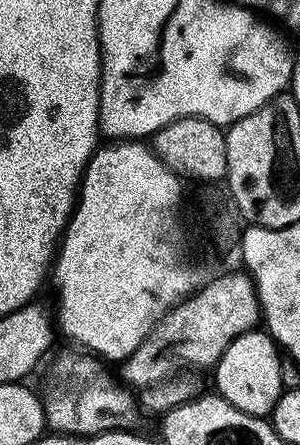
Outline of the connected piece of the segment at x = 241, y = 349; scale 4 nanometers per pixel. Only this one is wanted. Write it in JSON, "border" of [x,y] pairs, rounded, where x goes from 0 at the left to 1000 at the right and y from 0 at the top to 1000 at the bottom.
{"border":[[[837,744],[800,751],[760,778],[747,798],[727,809],[707,845],[727,863],[720,867],[727,890],[760,897],[773,915],[843,937],[897,939],[913,926],[920,906],[947,885],[943,827],[947,811],[933,800],[927,769],[883,744]]]}

